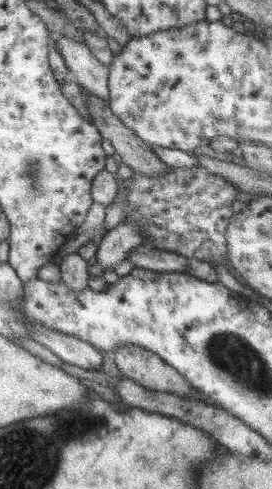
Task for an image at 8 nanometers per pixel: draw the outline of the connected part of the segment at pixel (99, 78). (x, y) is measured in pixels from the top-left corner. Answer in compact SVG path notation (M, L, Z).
M62 36L55 38L56 49L68 74L82 90L107 103L108 66L99 62L82 43L69 40Z

